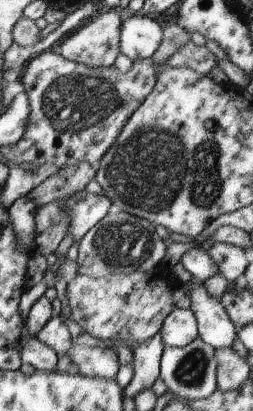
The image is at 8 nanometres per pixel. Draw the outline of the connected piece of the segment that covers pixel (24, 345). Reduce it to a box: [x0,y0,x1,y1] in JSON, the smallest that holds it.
[19,326,58,371]

